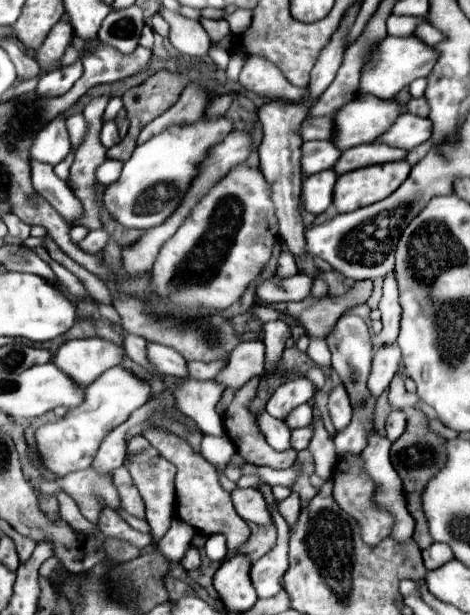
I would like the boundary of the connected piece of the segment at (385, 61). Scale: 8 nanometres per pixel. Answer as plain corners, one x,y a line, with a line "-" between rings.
414,35
410,37
386,37
384,41
380,41
376,45
376,49
372,51
372,57
368,61
368,65
364,67
362,75
360,75
360,87
358,93
360,95
374,95
378,99
390,101
394,99
406,85
410,85
414,79
418,77
426,77
434,63
436,63
436,53
432,47
424,45
422,41
418,41

